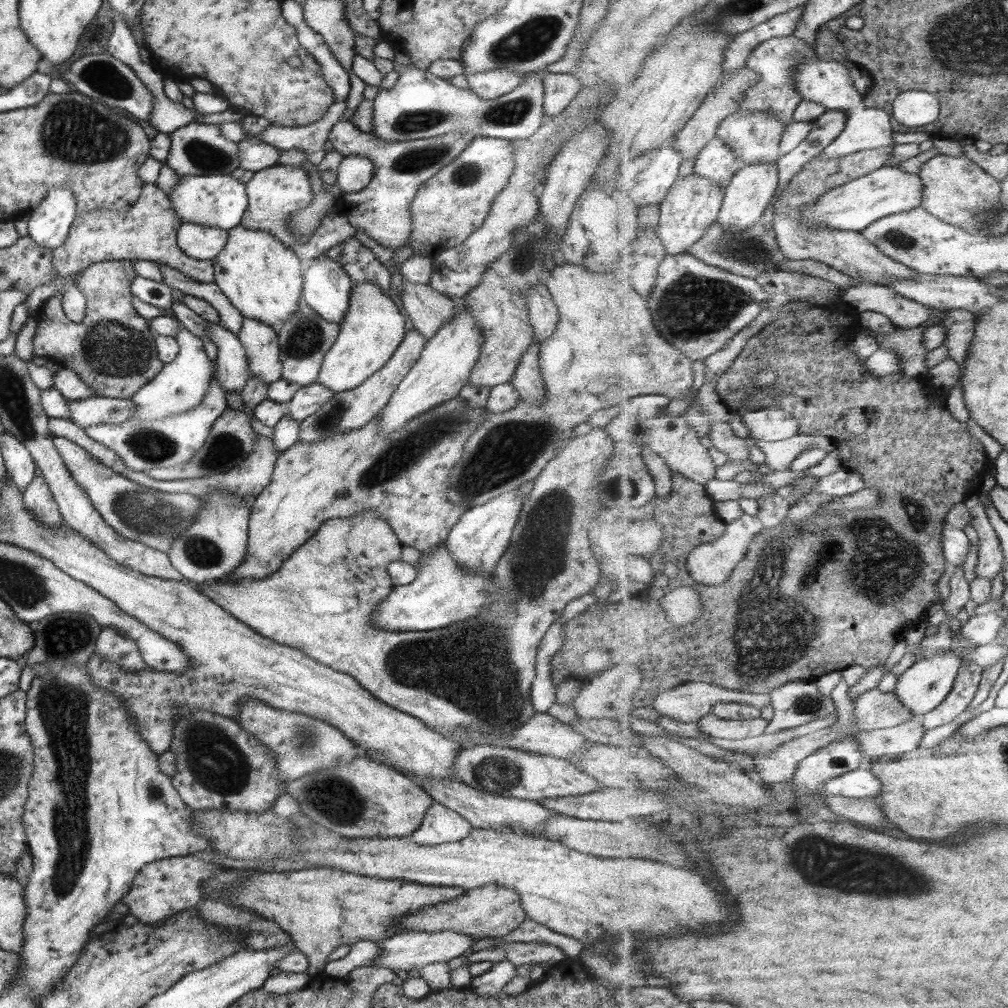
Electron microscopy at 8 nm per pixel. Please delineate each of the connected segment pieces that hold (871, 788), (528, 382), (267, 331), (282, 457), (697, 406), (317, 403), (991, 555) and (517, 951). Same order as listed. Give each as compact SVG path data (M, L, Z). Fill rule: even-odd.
M864 767L847 772L839 778L827 780L824 794L877 800L875 796L883 792L881 788L883 788L881 781Z
M532 340L529 349L519 358L519 364L509 382L525 404L538 404L544 400L544 382L538 369L539 343Z
M243 318L236 338L243 346L249 379L268 385L281 379L282 364L278 358L277 333L257 320Z
M459 395L451 398L451 400L438 404L436 407L431 407L427 412L423 412L419 416L415 416L413 420L407 420L403 426L395 428L388 433L384 433L377 424L377 417L369 420L367 424L355 430L343 431L342 433L335 433L334 435L323 437L315 442L301 442L295 441L290 448L278 454L275 461L274 471L271 475L269 484L257 495L252 501L250 508L250 515L248 516L248 539L247 548L245 550L245 557L243 562L223 581L239 582L241 579L262 579L272 572L277 572L277 569L283 564L283 561L288 560L288 557L299 548L310 536L315 534L315 531L320 527L320 524L329 519L348 518L360 514L364 510L372 510L378 518L380 518L397 537L399 544L402 546L411 546L415 550L426 551L430 548L435 548L437 544L443 543L451 527L459 520L459 517L466 511L463 507L456 507L451 504L446 497L446 484L448 476L451 474L451 469L459 462L463 454L464 444L470 438L471 433L475 429L479 429L479 425L485 421L485 408L475 408L469 406Z
M711 381L706 383L698 390L693 406L685 412L687 424L695 429L701 436L710 436L715 420L728 422L731 411L728 406L720 399L716 386Z
M317 382L300 387L288 400L285 416L298 424L307 416L314 414L318 408L325 404L334 393Z
M968 495L963 504L971 511L973 525L980 536L978 544L979 560L976 564L977 577L985 577L994 580L1004 570L1004 561L1007 556L1003 553L1002 541L998 531L991 524L990 517L986 513L986 506L979 501L979 495Z
M510 942L502 945L505 958L515 967L521 964L548 963L551 967L567 958L561 949L548 943Z

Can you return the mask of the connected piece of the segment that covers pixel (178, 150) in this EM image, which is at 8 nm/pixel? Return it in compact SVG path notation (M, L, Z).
M190 122L187 126L177 129L169 134L170 149L166 162L169 168L178 176L181 175L209 175L209 174L229 174L238 167L238 143L227 140L222 134L219 125L201 124L199 122Z

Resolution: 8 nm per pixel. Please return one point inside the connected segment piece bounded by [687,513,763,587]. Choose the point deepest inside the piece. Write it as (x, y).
(712, 563)

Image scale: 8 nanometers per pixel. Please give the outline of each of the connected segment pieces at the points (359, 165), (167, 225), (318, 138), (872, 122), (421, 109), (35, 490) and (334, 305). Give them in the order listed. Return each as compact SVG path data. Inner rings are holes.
M343 156L336 168L336 184L343 193L363 190L372 179L374 166L367 157Z
M144 184L137 200L124 212L92 209L75 218L63 244L52 250L52 267L59 277L65 277L96 262L150 260L183 273L187 280L211 284L214 281L212 260L196 261L185 256L176 245L176 232L180 223L168 196L156 185Z
M344 100L333 102L328 110L315 122L296 127L270 124L258 135L265 144L280 151L296 148L306 154L306 161L317 166L325 156L324 145L331 127L341 120Z
M804 58L798 66L795 75L795 85L800 92L802 100L818 102L825 106L826 110L837 109L847 115L845 132L841 132L837 138L821 154L826 159L836 159L853 154L854 152L879 148L893 147L893 124L891 114L883 109L869 108L863 101L862 94L853 86L851 70L843 61L825 61L819 58Z
M412 63L400 68L397 83L393 88L380 88L376 92L375 98L371 100L372 112L372 132L373 136L387 142L415 140L420 138L431 138L441 136L448 132L470 132L474 136L488 136L489 138L499 138L508 141L526 139L532 135L544 119L542 109L543 83L542 74L527 74L525 81L517 85L511 92L501 95L496 99L482 99L471 89L459 89L452 86L449 80L439 79L432 76L428 70L419 69Z
M37 468L34 477L22 490L22 499L24 507L30 512L30 515L42 525L46 527L63 525L57 503L53 500L43 475Z
M315 257L302 270L300 296L321 320L338 326L347 312L352 286L340 262Z

